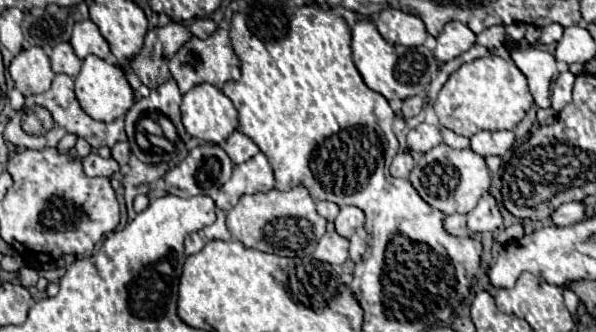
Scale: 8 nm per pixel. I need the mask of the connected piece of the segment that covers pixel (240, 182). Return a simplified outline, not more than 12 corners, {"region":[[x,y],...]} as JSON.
{"region":[[264,153],[234,165],[232,177],[216,197],[230,211],[246,193],[274,189]]}

